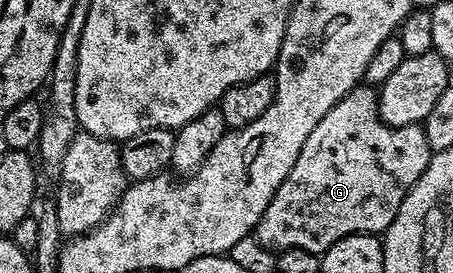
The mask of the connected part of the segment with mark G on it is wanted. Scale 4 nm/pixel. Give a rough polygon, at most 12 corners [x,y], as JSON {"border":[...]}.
{"border":[[376,88],[317,121],[253,235],[317,256],[379,235],[425,173]]}

